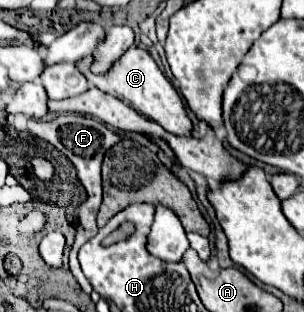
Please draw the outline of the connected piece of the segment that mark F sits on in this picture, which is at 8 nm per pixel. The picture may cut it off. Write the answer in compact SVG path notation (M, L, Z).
M59 115L55 117L53 121L41 121L41 119L29 119L27 123L27 129L37 135L39 139L51 143L55 149L59 149L77 169L77 177L81 181L81 185L85 187L87 191L87 199L81 203L79 207L79 223L77 223L77 235L75 235L75 243L71 247L71 253L69 253L69 267L75 275L75 279L79 281L81 289L85 293L91 293L91 283L85 279L81 267L79 267L79 261L77 261L77 251L79 247L89 241L91 235L97 233L97 225L95 225L95 217L97 217L97 211L99 211L99 205L101 205L101 161L103 161L103 155L105 151L115 145L115 141L119 141L119 137L107 129L99 119L95 117L85 117L85 115Z

